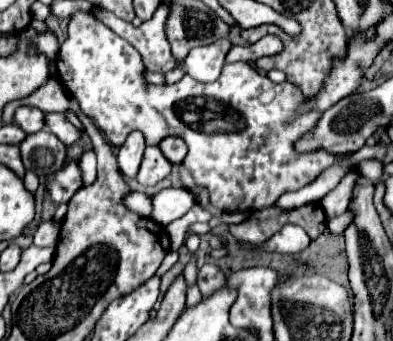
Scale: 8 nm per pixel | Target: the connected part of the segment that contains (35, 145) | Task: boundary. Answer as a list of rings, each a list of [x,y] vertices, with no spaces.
[[[46,129],[26,135],[26,139],[18,147],[22,153],[24,167],[40,177],[48,177],[52,171],[64,167],[66,145],[60,143],[60,139],[56,139],[56,135]]]

